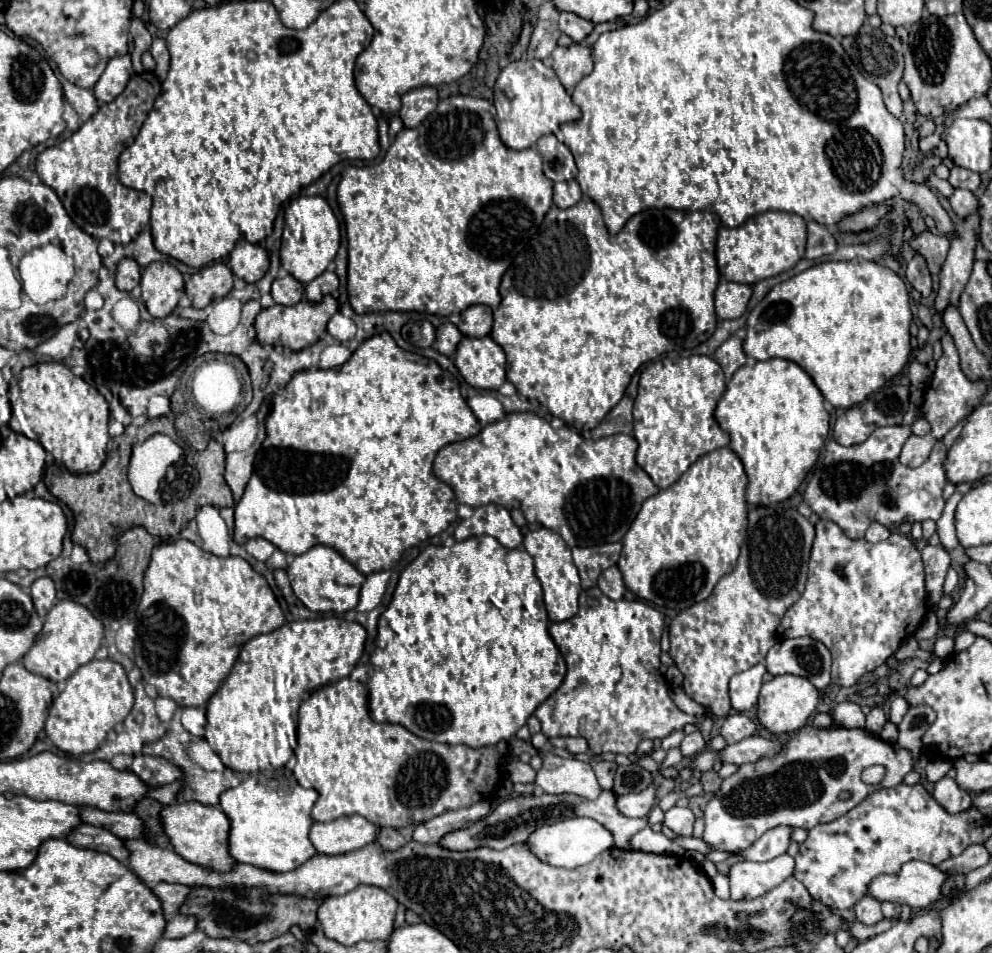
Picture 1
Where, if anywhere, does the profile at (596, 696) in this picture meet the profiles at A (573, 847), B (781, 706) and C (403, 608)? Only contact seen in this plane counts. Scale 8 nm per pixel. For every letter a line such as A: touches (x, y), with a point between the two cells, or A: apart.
A: apart
B: apart
C: touches (565, 667)

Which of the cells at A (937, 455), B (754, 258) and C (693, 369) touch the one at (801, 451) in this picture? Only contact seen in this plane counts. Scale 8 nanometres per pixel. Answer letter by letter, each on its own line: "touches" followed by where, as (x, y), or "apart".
A: touches (817, 463)
B: apart
C: touches (716, 419)

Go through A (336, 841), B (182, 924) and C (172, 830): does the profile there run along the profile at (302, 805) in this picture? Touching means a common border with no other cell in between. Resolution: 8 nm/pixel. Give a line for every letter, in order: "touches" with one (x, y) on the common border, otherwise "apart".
A: touches (310, 838)
B: apart
C: touches (229, 832)

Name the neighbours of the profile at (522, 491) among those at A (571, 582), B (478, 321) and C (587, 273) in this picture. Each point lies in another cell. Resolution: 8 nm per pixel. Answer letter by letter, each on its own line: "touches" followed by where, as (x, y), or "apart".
A: touches (557, 533)
B: apart
C: touches (567, 425)

